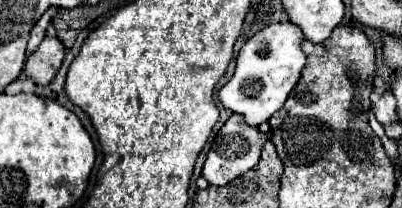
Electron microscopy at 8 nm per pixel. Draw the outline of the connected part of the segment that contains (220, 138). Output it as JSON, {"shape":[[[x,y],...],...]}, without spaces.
{"shape":[[[232,115],[224,127],[218,131],[210,151],[208,151],[208,157],[204,161],[204,169],[202,169],[202,175],[204,179],[210,183],[210,185],[226,185],[230,181],[234,181],[236,177],[244,175],[246,171],[250,171],[252,167],[256,167],[258,159],[260,159],[260,151],[262,151],[262,145],[268,141],[268,137],[258,129],[258,127],[250,127],[244,123],[244,119],[240,115]]]}

